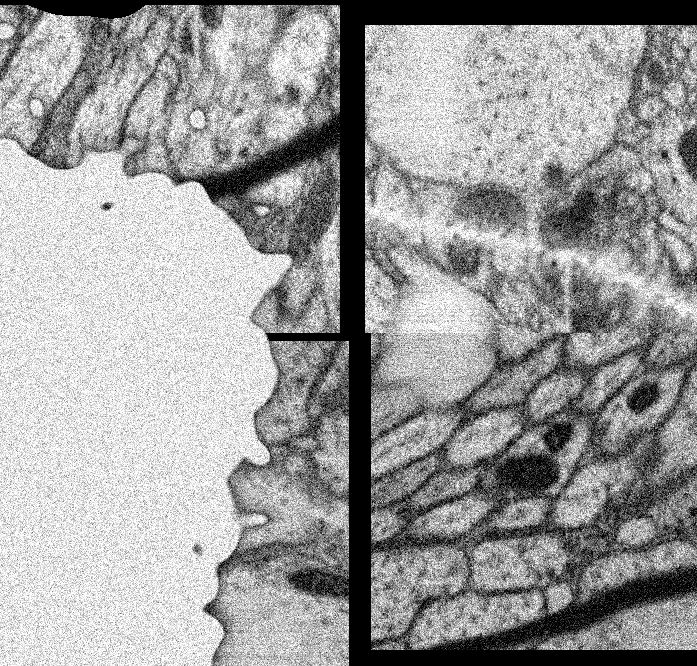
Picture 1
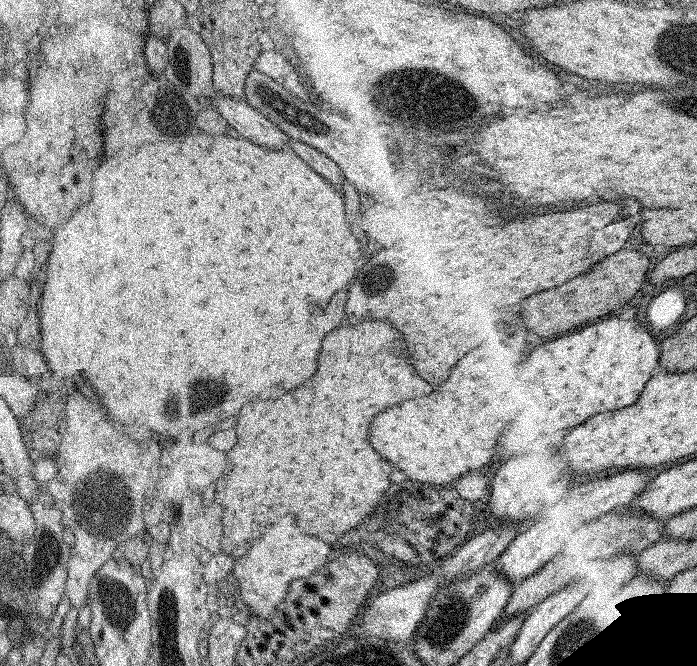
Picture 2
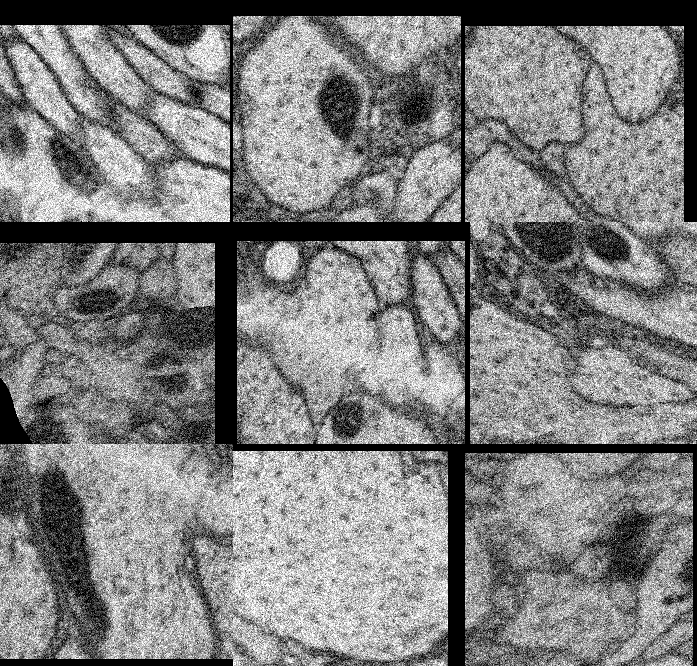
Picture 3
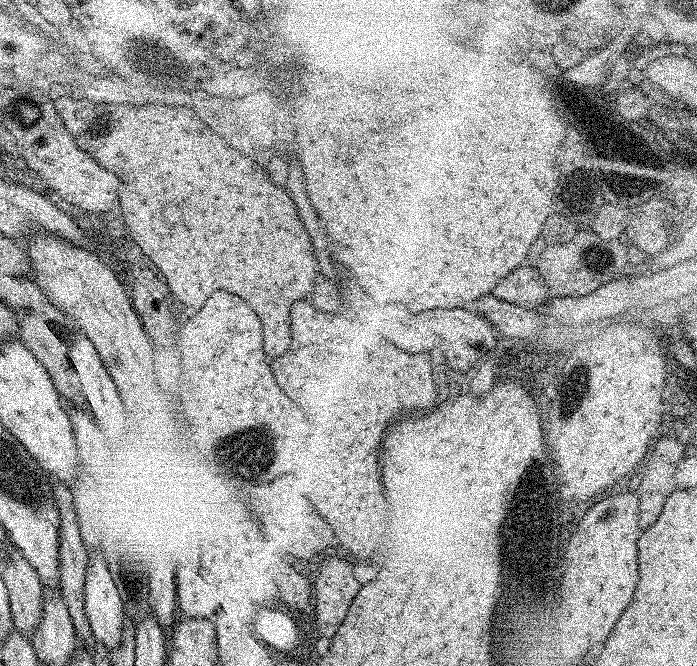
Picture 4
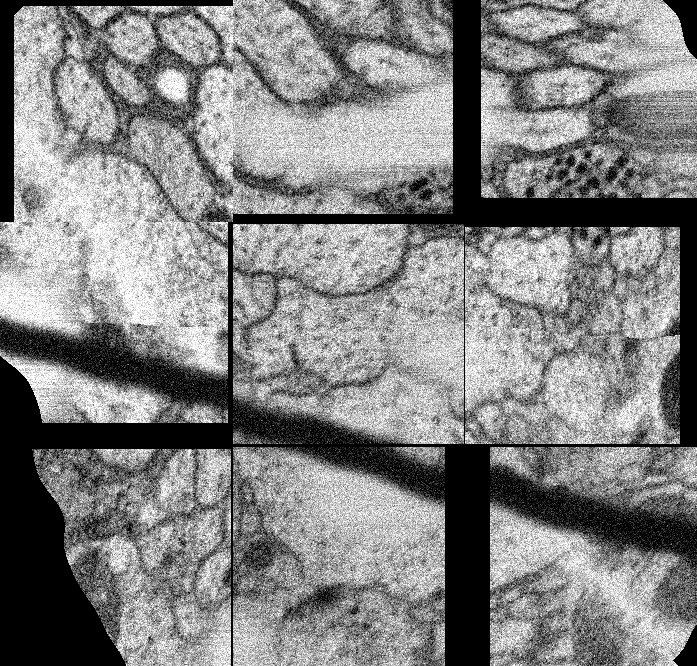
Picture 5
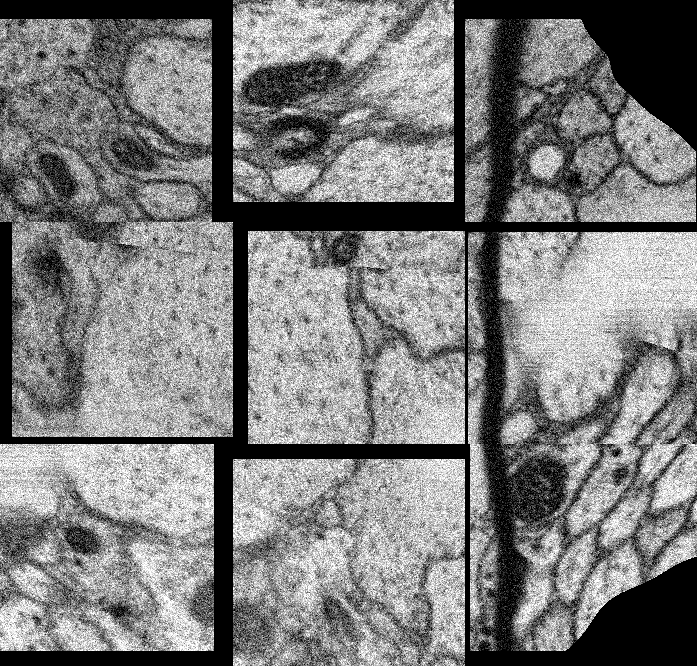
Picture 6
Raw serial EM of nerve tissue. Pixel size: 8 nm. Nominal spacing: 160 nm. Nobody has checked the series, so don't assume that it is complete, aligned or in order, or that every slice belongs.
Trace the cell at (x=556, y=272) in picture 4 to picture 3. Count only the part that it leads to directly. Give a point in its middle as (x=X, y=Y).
(x=111, y=292)

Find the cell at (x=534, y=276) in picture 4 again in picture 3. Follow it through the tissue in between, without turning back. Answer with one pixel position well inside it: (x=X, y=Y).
(x=137, y=247)

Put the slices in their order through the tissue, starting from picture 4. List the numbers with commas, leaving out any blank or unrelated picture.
4, 1, 3, 6, 2, 5

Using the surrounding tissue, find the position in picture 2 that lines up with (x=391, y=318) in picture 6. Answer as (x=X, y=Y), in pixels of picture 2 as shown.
(x=370, y=326)

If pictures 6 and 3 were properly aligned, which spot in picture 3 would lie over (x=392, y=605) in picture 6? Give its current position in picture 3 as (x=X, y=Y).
(x=631, y=438)

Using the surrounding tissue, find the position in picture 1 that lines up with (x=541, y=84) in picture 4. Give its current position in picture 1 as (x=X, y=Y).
(x=603, y=152)

